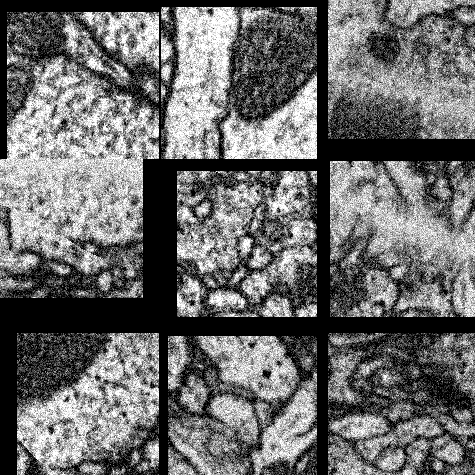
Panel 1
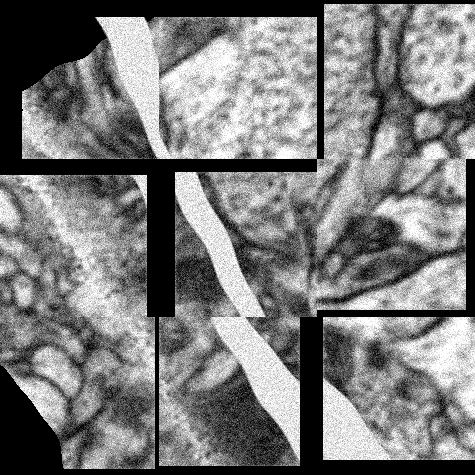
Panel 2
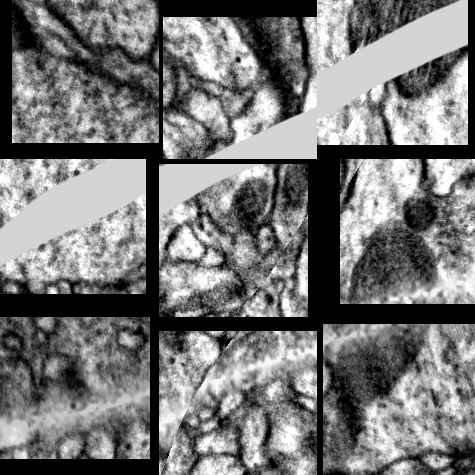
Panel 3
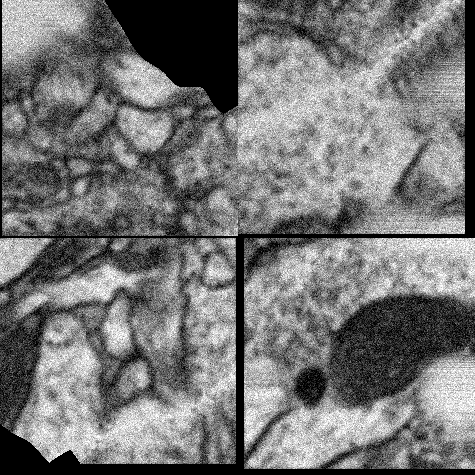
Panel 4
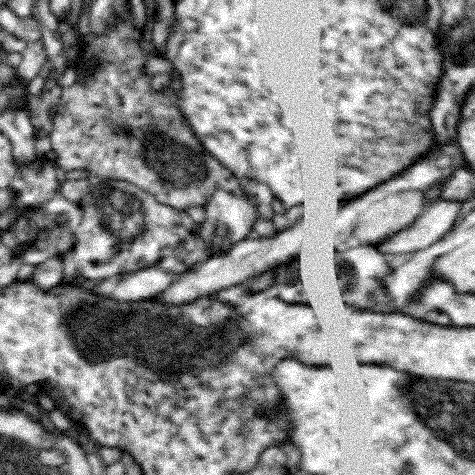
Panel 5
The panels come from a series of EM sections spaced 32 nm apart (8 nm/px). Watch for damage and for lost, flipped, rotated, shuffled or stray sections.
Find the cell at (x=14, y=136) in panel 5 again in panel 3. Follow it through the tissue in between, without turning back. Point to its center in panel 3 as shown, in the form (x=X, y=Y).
(x=224, y=439)

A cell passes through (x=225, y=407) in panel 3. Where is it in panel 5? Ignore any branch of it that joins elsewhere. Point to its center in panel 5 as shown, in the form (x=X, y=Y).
(x=74, y=189)

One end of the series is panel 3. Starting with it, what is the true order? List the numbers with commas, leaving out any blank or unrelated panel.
3, 4, 1, 2, 5

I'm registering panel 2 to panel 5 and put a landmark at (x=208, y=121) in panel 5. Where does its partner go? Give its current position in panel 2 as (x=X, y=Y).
(x=240, y=210)

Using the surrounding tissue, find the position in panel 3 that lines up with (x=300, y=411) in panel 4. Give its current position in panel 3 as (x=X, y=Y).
(x=410, y=191)

